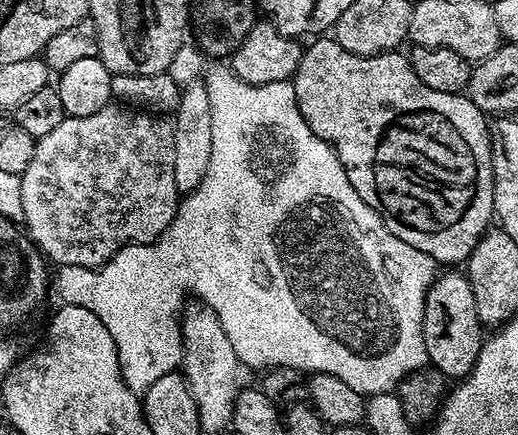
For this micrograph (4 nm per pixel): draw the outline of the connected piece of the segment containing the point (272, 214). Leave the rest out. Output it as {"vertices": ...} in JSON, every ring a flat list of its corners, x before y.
{"vertices":[[230,68,209,69,205,73,205,88,209,95,209,111,212,115,213,149,209,151,209,167,205,171,202,183,180,200,173,223,156,241,151,241,148,245,126,245,117,251,117,255,113,255,113,259,109,259,98,269,72,265,58,266,59,274,56,277,54,274,53,277,54,292,55,289,59,292,58,300,65,305,89,307,89,311,93,311,93,315,97,315,97,319,101,319,105,327,109,327,109,335,113,335,113,343,117,343,121,375,127,386,136,391,146,391,153,387,153,383,157,383,157,379,161,379,161,375,174,373,182,366,181,314,188,300,187,293,192,293,195,296,192,298,200,302,210,304,217,319,221,319,221,327,225,327,225,335,229,335,229,343,233,344,233,351,237,351,244,366,252,365,253,368,259,369,258,371,300,369,304,375,328,373,341,379,341,383,349,383,353,391,364,395,398,390,401,379,428,364,423,338,423,316,425,299,431,292,431,286,434,285,437,276,437,262,417,251,417,247,409,247,405,239,397,239,397,235,393,235,389,227,385,227,385,223,379,218,379,212,369,207,369,203,365,203,361,195,357,195,357,191,353,191,353,183,349,183,349,175,345,167,341,167,341,159,335,154,334,149,327,147,316,151,316,159,323,161,319,169,295,169,295,152,305,148,307,141,311,143,316,138,297,107,295,86,291,81,250,85,231,72]]}

